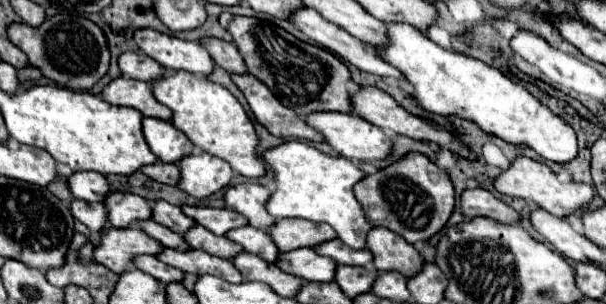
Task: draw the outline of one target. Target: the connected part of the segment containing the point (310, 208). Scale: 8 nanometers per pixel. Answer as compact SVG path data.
M287 141L273 149L267 149L263 153L263 161L269 169L273 169L277 185L277 189L265 203L269 215L273 215L275 219L301 217L309 221L329 223L345 245L353 249L365 247L365 237L371 225L365 221L363 209L353 195L353 185L363 179L365 173L357 167L355 161L325 155L305 141Z

